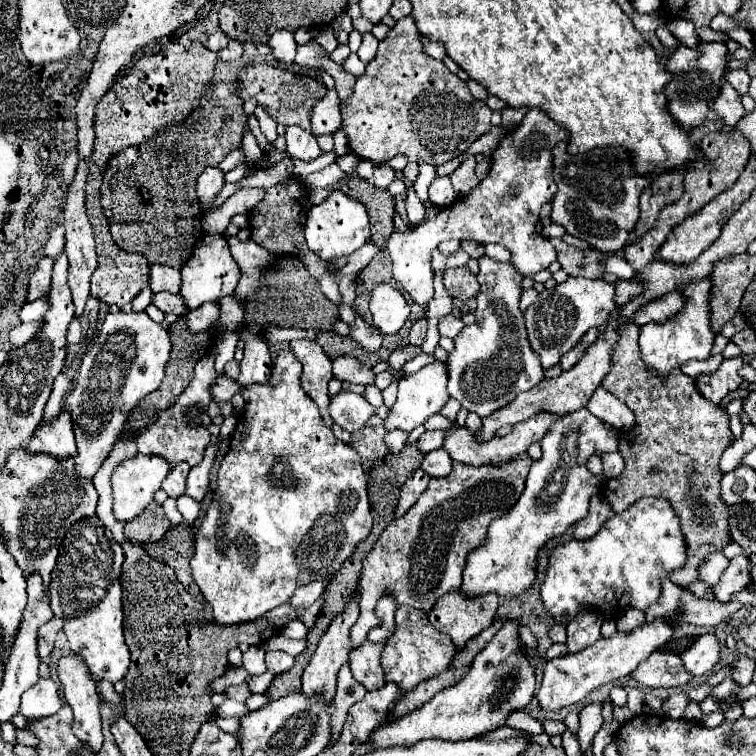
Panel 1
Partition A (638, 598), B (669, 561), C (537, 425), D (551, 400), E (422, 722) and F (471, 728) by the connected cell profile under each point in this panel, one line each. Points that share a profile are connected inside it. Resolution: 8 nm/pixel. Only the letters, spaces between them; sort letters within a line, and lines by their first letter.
A B
C
D
E F

